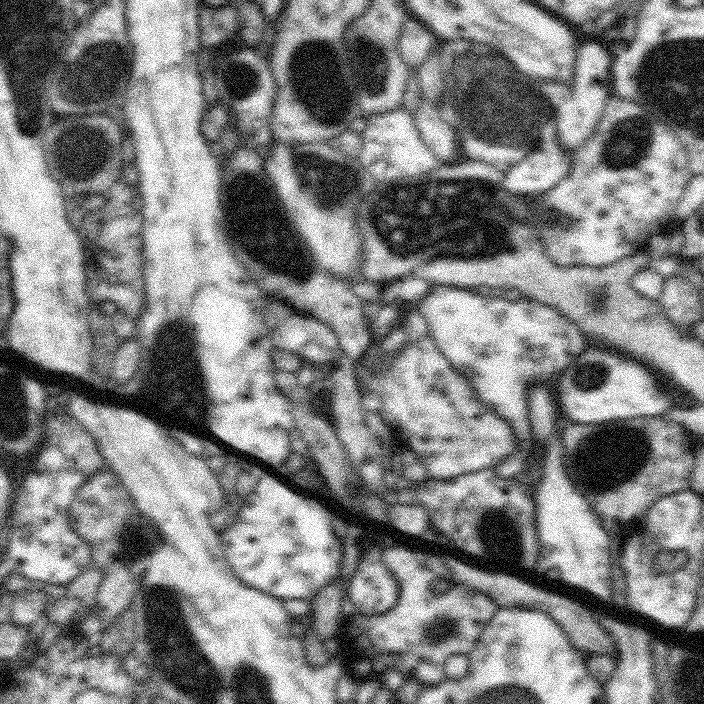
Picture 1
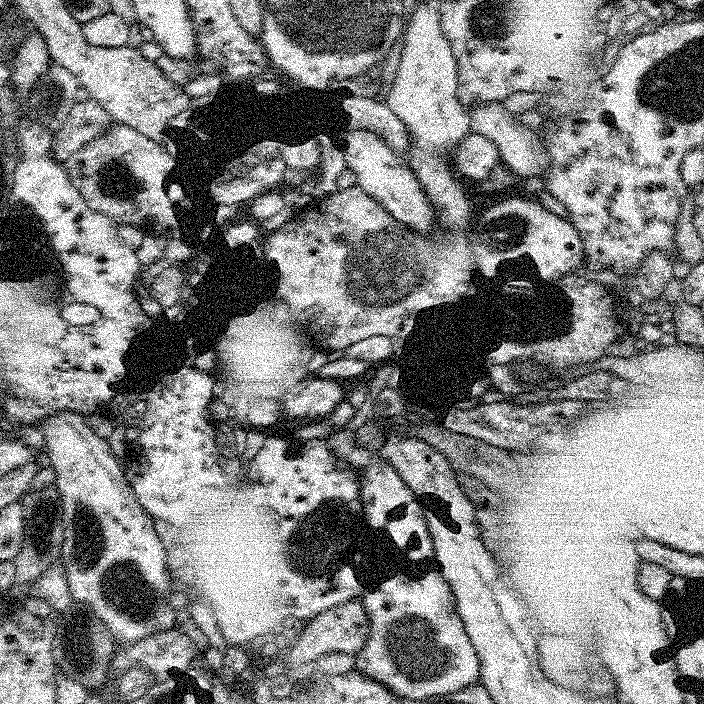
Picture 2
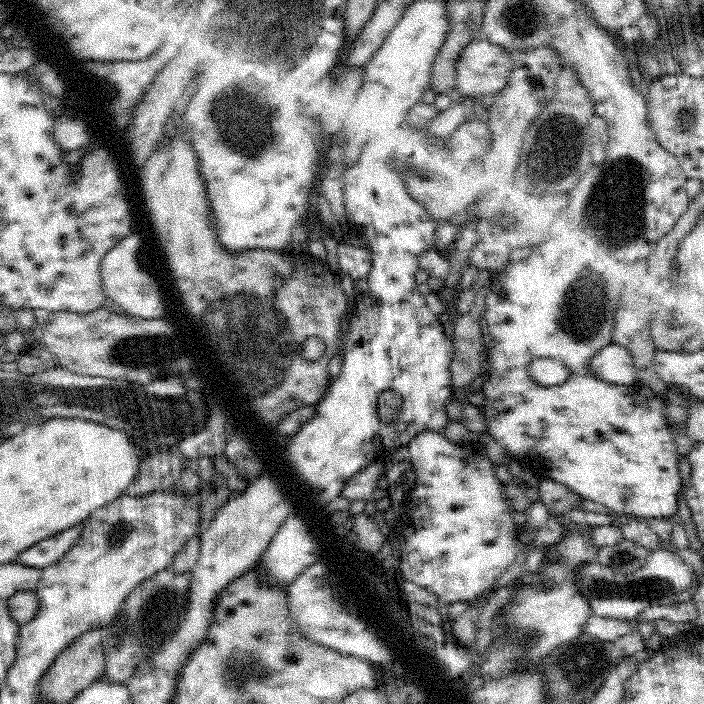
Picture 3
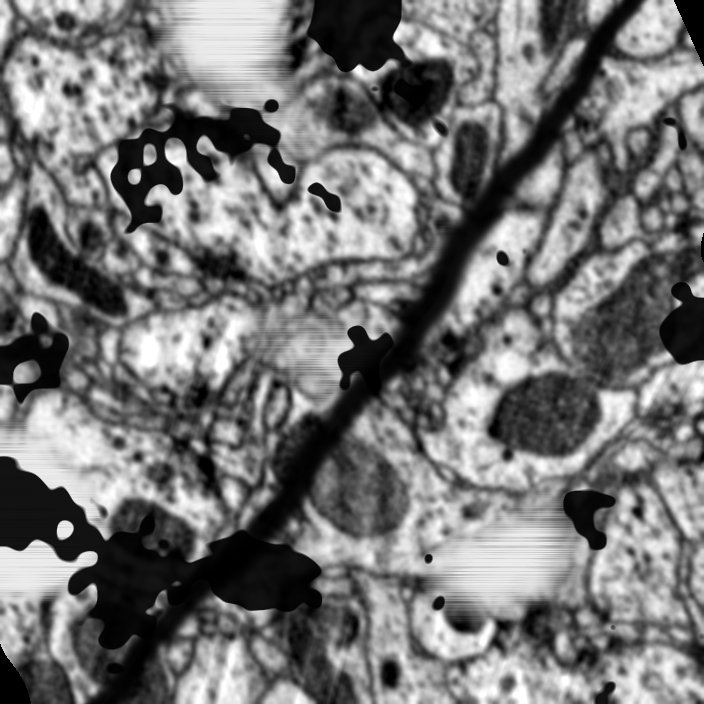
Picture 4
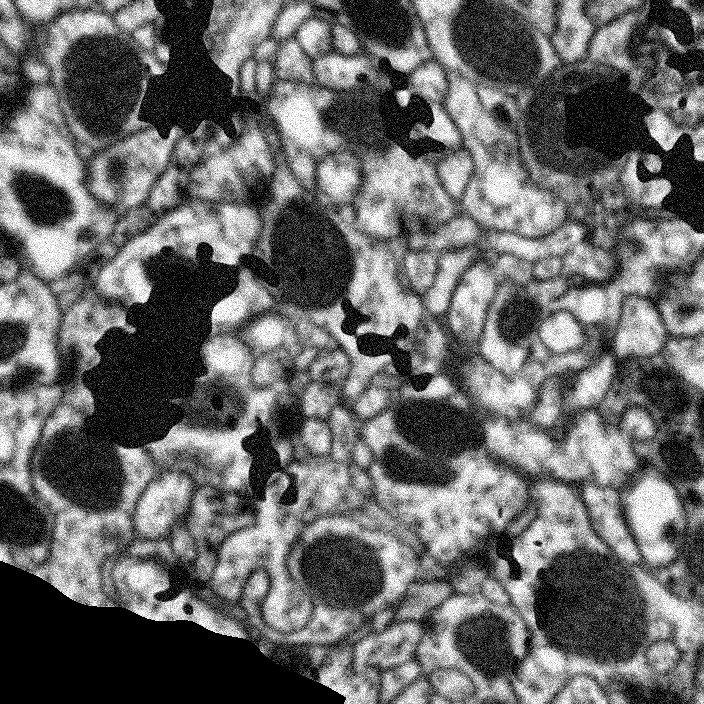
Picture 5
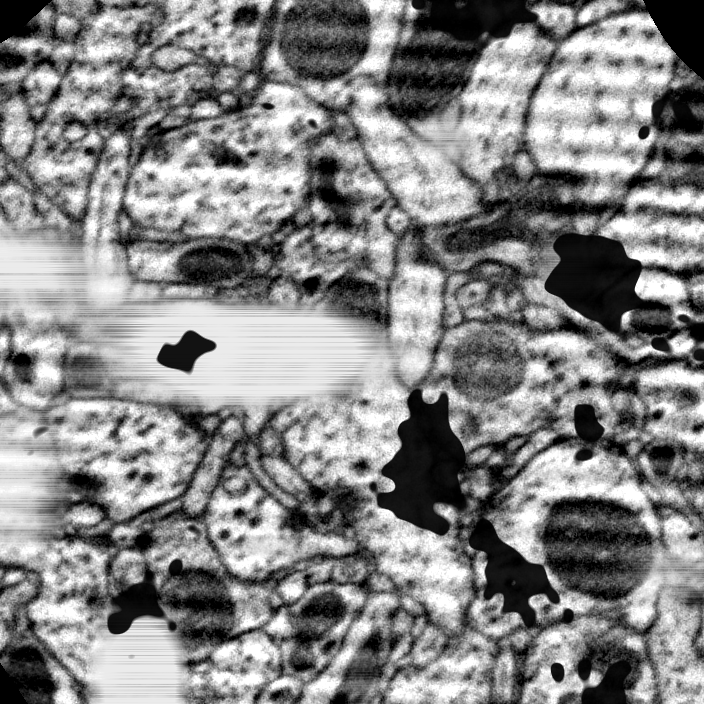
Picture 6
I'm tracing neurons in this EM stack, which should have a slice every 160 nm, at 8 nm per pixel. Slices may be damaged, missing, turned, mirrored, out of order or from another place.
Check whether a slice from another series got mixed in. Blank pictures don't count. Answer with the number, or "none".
5

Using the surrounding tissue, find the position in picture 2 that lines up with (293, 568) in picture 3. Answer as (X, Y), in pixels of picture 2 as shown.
(374, 519)

